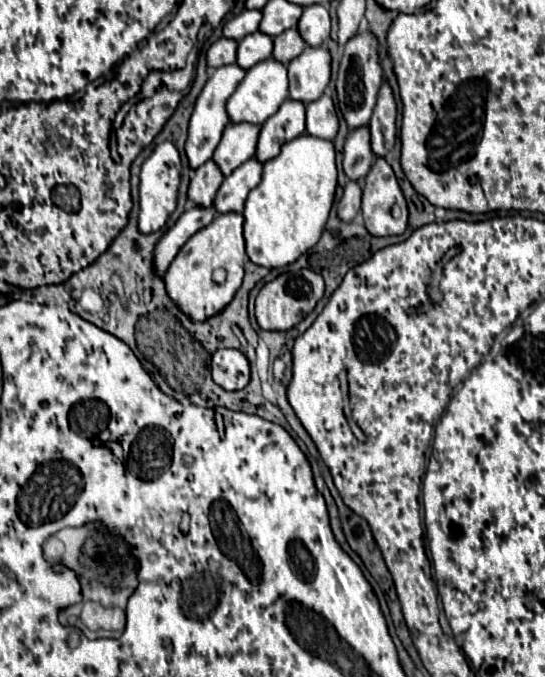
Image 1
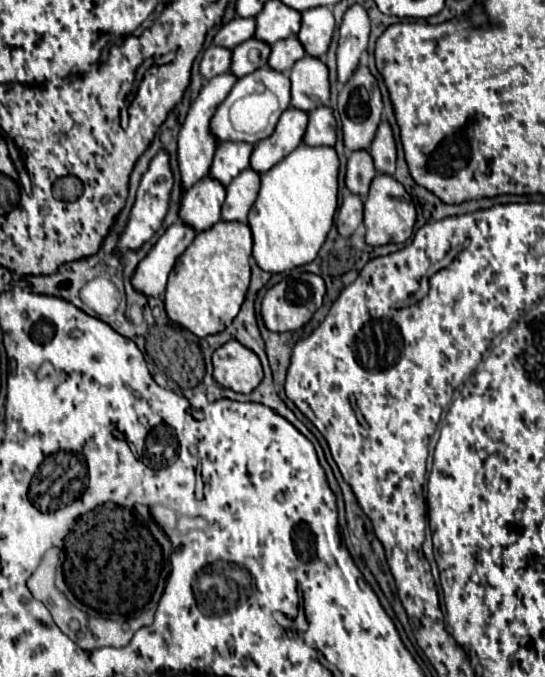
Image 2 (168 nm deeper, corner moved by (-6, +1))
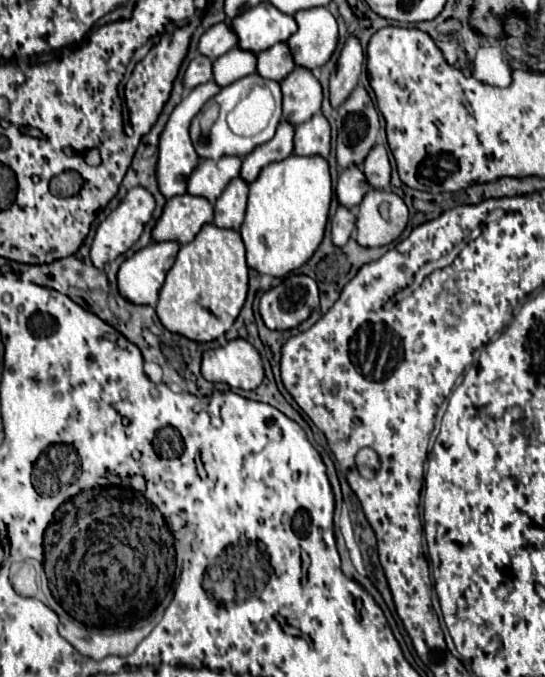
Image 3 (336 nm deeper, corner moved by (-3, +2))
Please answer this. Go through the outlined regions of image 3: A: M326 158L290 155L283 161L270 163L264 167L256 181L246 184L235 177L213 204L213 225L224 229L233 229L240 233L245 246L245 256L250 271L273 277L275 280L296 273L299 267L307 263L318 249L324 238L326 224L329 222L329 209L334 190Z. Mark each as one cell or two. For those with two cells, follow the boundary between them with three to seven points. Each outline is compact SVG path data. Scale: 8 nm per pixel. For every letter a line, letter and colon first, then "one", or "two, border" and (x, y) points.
A: two, border (249, 184), (243, 222), (239, 231)

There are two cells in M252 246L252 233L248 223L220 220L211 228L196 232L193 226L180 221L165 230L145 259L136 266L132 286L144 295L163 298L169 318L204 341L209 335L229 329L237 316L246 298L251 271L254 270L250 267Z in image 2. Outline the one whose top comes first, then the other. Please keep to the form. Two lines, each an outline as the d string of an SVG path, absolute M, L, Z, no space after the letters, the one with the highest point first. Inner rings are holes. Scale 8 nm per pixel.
M220 220L211 228L198 232L169 273L163 297L169 318L200 341L229 329L250 285L254 270L250 267L252 246L248 223Z
M182 221L169 226L145 259L136 266L132 277L135 290L147 296L163 298L169 273L197 234L193 226Z

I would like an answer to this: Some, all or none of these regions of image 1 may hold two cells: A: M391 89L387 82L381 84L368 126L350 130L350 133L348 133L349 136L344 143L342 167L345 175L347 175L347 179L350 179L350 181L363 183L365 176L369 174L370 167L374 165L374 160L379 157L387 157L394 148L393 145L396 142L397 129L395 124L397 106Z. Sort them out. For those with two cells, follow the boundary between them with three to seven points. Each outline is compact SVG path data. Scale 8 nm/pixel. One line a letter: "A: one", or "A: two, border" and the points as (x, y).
A: two, border (368, 126), (369, 146), (376, 157)

